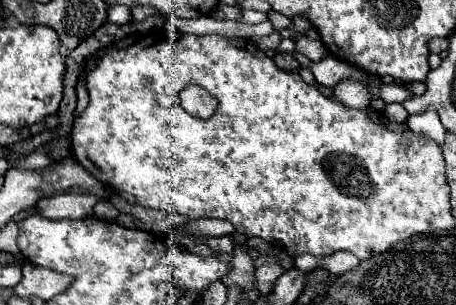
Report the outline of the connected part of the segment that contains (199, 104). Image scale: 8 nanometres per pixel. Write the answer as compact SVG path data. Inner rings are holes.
M187 85L179 94L181 106L189 115L209 119L217 111L217 99L199 85Z

